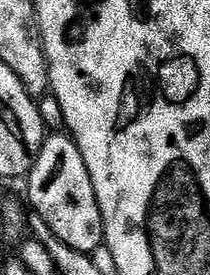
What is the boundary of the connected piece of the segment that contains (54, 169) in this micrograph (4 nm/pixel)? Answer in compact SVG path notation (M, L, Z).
M53 132L46 137L41 145L39 156L35 160L32 170L27 175L29 182L29 202L33 205L32 213L46 222L47 227L68 248L75 252L92 255L105 241L105 225L101 219L101 209L95 196L95 188L91 184L91 176L87 172L87 164L79 152L77 143L65 132Z

